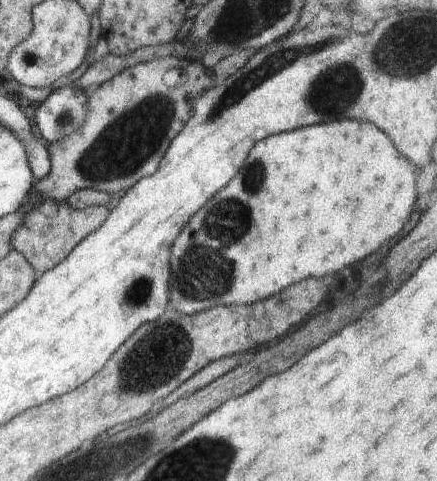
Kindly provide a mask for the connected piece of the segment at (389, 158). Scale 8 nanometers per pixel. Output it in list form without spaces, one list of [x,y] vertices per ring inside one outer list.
[[[336,119],[330,123],[320,123],[320,125],[288,131],[284,135],[270,135],[270,137],[262,139],[260,143],[256,143],[256,147],[252,147],[240,173],[188,220],[188,225],[182,229],[180,237],[171,245],[169,253],[170,305],[186,316],[188,313],[200,313],[200,311],[206,311],[214,306],[248,305],[266,299],[270,295],[276,295],[284,287],[298,283],[304,277],[310,277],[310,275],[314,275],[316,279],[326,277],[332,271],[336,273],[336,271],[344,269],[346,265],[360,261],[368,253],[378,251],[382,247],[382,243],[386,243],[388,239],[398,235],[408,221],[412,207],[416,203],[416,189],[414,189],[416,185],[414,183],[418,179],[418,171],[420,169],[412,167],[412,163],[408,163],[408,159],[404,159],[394,149],[388,135],[384,135],[380,129],[372,127],[372,123],[364,123],[364,121],[356,121],[356,119]]]

